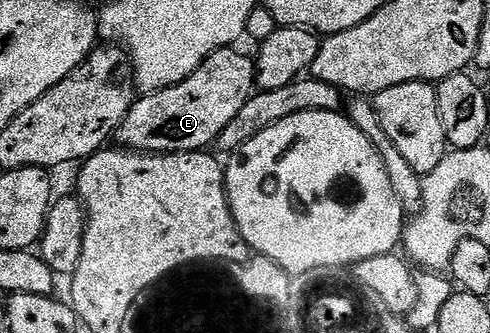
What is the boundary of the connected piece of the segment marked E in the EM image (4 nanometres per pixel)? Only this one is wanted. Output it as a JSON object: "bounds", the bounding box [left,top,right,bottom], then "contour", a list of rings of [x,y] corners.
{"bounds":[117,47,258,153],"contour":[[[231,47],[216,51],[188,79],[167,89],[139,96],[118,128],[117,140],[122,140],[119,142],[135,153],[196,153],[209,150],[217,142],[224,127],[228,127],[228,123],[232,123],[232,119],[244,111],[256,92],[258,71],[255,58],[245,57],[236,50]]]}

